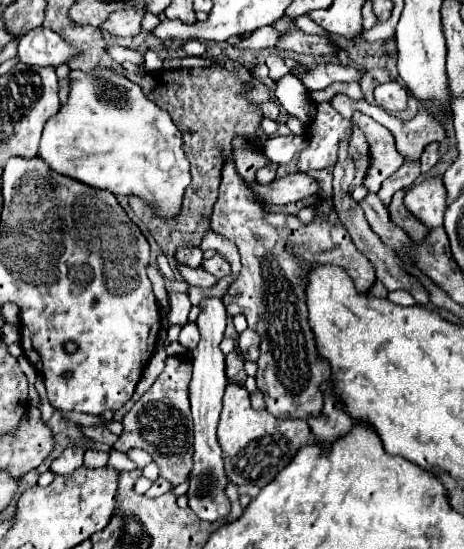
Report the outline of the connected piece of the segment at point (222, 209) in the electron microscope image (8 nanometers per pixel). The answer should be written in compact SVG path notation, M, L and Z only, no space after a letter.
M226 163L222 169L220 195L210 225L214 233L236 243L242 255L240 275L222 301L228 317L244 315L248 327L256 329L262 337L256 383L264 393L266 409L274 417L284 419L318 417L324 407L320 385L330 377L330 365L318 357L314 335L306 319L306 269L312 263L340 265L354 279L356 289L366 293L376 281L372 263L356 249L334 211L328 217L314 217L310 225L300 223L294 215L284 215L284 221L270 221L262 203L254 197L232 163Z

